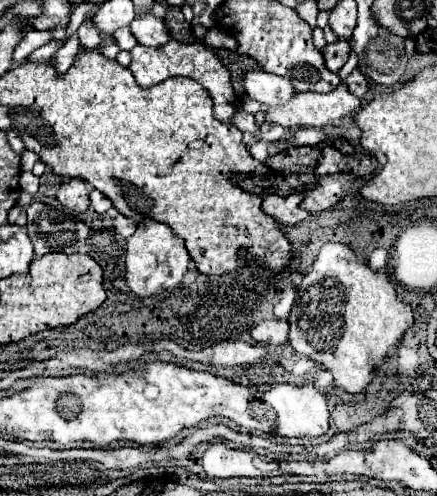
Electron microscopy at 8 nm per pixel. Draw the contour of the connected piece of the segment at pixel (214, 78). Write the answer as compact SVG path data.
M170 40L168 44L160 46L160 48L148 48L148 46L134 46L130 50L132 54L132 64L130 64L130 72L134 74L136 82L140 86L154 86L170 76L188 76L196 82L200 82L208 92L210 98L214 102L214 116L222 122L230 122L234 118L234 114L240 108L240 100L232 90L230 84L230 72L224 68L224 64L218 60L218 56L208 50L204 44L180 44L176 40Z

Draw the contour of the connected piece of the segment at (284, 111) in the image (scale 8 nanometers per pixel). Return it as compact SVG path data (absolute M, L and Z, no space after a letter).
M340 84L328 94L300 92L288 104L266 110L266 122L280 124L284 128L306 128L326 126L328 122L340 120L346 114L360 108L360 98L348 92L346 84Z

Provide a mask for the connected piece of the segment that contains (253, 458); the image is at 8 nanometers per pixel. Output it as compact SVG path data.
M214 442L208 446L202 466L208 478L270 478L296 474L296 462L264 462L256 452L232 450L224 442Z

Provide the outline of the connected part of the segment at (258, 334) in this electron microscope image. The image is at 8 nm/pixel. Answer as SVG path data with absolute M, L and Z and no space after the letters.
M264 320L252 328L252 338L258 344L282 346L288 342L288 322L284 320Z

